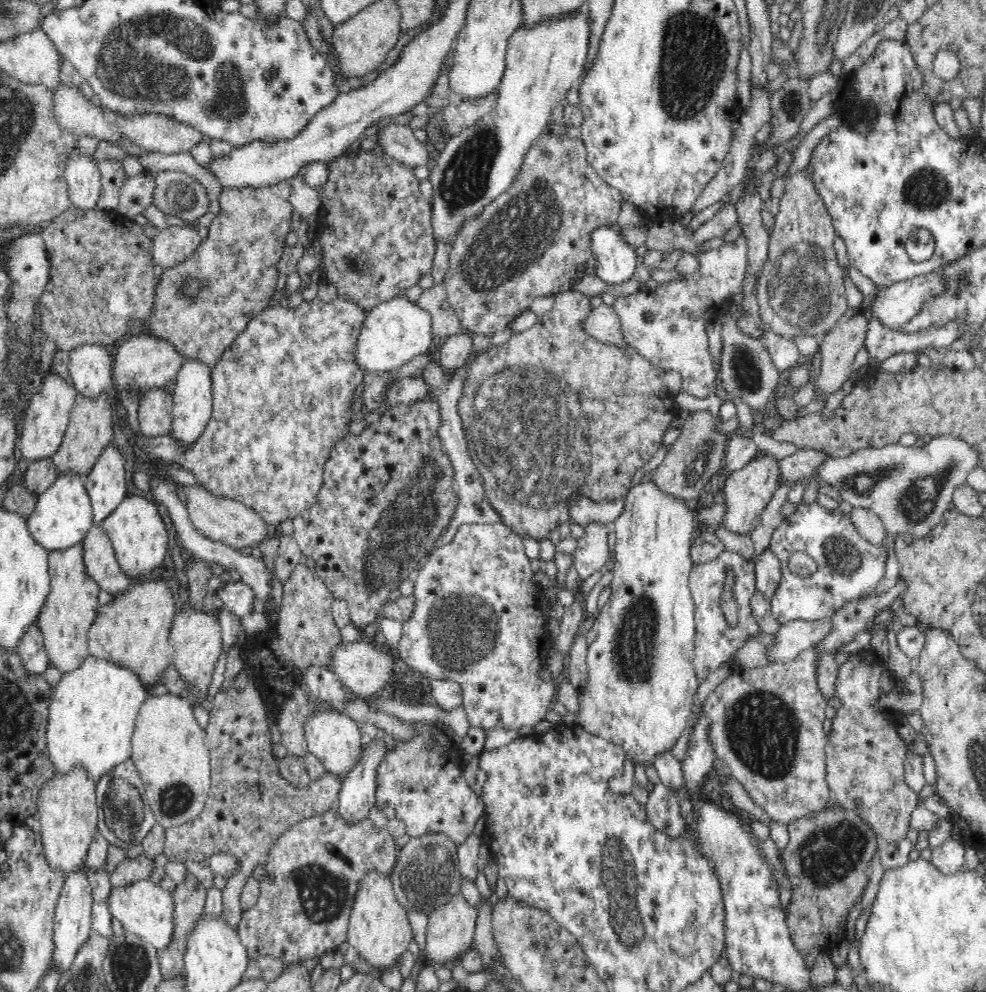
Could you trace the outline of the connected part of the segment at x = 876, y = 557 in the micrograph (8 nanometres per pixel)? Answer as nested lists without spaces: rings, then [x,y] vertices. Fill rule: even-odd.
[[[818,503],[800,504],[774,530],[769,549],[778,557],[782,578],[776,594],[770,598],[771,613],[779,623],[790,620],[830,619],[836,610],[852,601],[872,595],[886,572],[888,555],[883,546],[866,541],[858,534],[848,515],[828,510]],[[804,552],[816,562],[816,572],[798,576],[790,570],[790,556]]]

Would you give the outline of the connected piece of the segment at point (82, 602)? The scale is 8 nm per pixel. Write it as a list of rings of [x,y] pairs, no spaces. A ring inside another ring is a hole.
[[[82,542],[49,552],[50,590],[40,611],[38,623],[45,637],[45,649],[51,665],[59,671],[72,671],[89,654],[87,632],[97,614],[99,586],[85,567]]]

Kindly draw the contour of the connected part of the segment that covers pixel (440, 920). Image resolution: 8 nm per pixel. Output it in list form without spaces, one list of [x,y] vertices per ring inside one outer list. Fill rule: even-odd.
[[[458,892],[452,900],[441,909],[428,915],[428,931],[426,934],[426,950],[424,956],[433,962],[444,964],[458,955],[463,956],[473,947],[478,910],[466,902],[466,898]]]

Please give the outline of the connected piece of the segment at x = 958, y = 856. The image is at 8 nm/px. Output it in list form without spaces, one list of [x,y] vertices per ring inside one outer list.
[[[956,839],[945,840],[931,849],[931,864],[944,875],[957,874],[965,867],[966,843]]]

